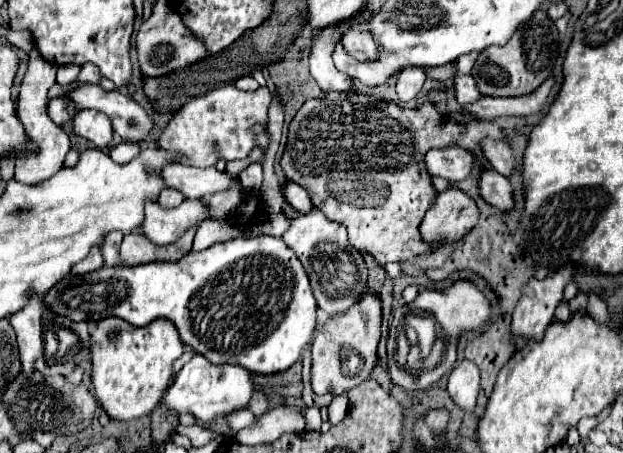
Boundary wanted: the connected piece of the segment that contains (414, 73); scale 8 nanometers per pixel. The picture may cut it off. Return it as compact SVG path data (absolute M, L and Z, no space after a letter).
M405 67L401 73L399 73L399 79L397 79L397 93L399 93L399 101L411 101L423 87L425 83L425 71L419 67Z

